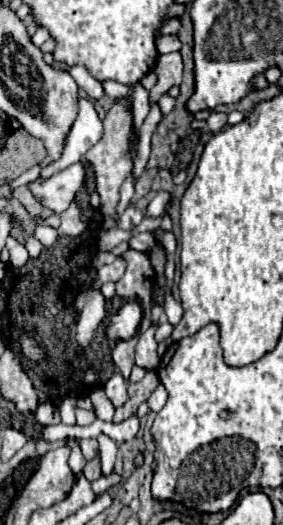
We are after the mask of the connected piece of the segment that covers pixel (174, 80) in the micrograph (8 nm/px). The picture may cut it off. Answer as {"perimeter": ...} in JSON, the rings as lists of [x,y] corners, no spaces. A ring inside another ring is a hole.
{"perimeter":[[[171,52],[171,54],[159,56],[153,72],[157,74],[157,84],[151,88],[151,100],[157,102],[159,96],[165,94],[171,86],[179,86],[181,84],[181,72],[183,72],[181,54],[179,52]]]}

